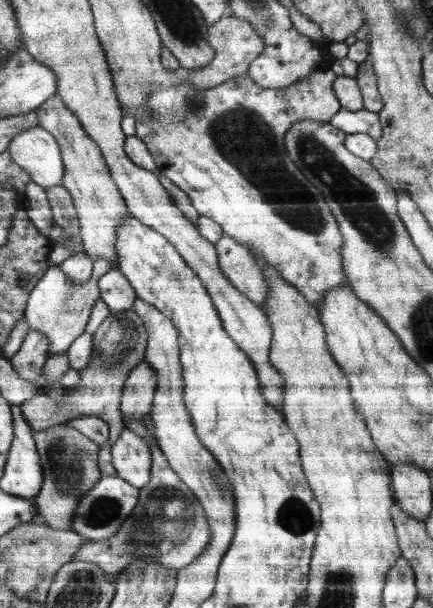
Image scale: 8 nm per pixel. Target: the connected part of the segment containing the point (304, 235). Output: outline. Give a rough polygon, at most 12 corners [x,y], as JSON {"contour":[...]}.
{"contour":[[331,69],[160,87],[133,136],[200,215],[320,309],[324,195],[288,158],[342,110]]}

